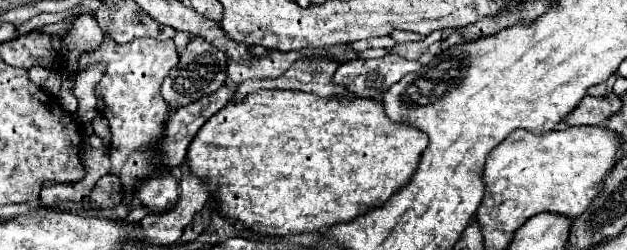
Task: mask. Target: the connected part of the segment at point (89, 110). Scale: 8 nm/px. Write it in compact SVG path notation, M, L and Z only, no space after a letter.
M91 63L83 71L77 73L75 77L75 95L79 99L77 115L81 121L91 121L95 117L95 85L101 81L105 75L107 67L103 63Z

